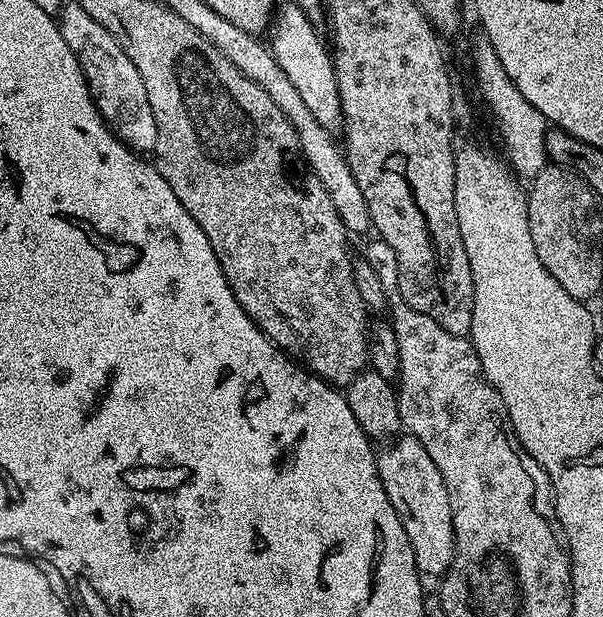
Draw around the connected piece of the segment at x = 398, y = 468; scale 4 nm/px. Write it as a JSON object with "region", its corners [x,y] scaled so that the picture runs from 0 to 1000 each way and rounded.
{"region":[[[672,707],[660,720],[652,742],[627,741],[625,763],[668,849],[668,862],[675,862],[675,875],[682,875],[682,895],[688,895],[693,925],[705,934],[736,932],[751,906],[751,838],[741,791],[721,746],[708,739],[708,726],[701,726],[692,710]]]}

